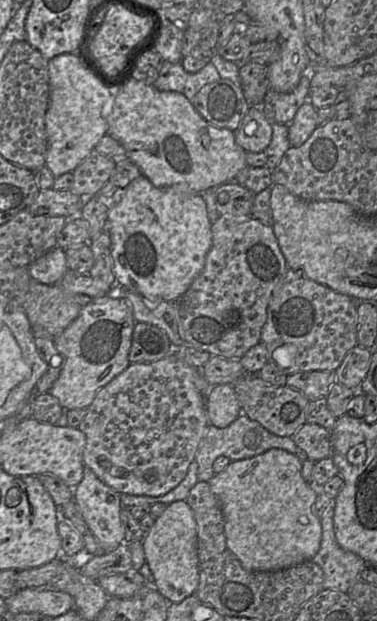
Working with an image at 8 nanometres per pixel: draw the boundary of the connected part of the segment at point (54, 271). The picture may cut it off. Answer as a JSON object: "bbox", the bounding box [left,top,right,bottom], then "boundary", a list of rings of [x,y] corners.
{"bbox":[28,247,68,285],"boundary":[[[59,247],[50,250],[28,266],[30,276],[46,285],[60,282],[68,271],[65,250]]]}

